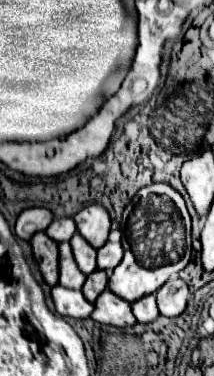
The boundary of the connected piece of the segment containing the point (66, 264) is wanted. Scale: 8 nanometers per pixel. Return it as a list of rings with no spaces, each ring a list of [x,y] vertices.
[[[68,241],[60,243],[60,285],[68,289],[82,289],[84,279],[86,275],[78,269],[70,243]]]

